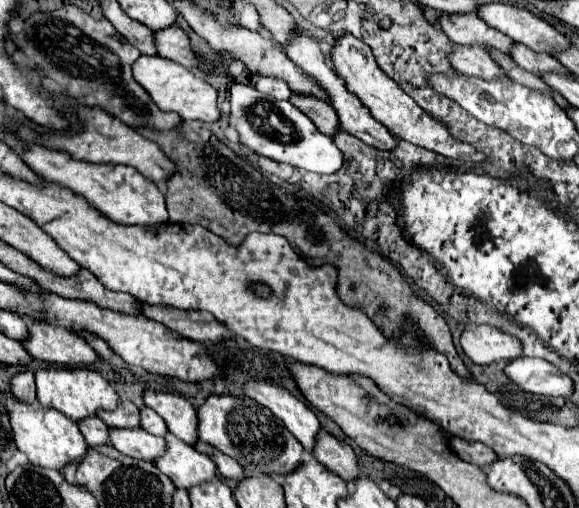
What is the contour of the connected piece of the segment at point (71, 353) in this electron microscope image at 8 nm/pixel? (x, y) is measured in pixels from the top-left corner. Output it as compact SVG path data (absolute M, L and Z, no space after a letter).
M32 324L30 336L24 342L30 356L64 368L92 366L98 362L98 354L88 346L86 340L66 328L52 328L48 324Z

